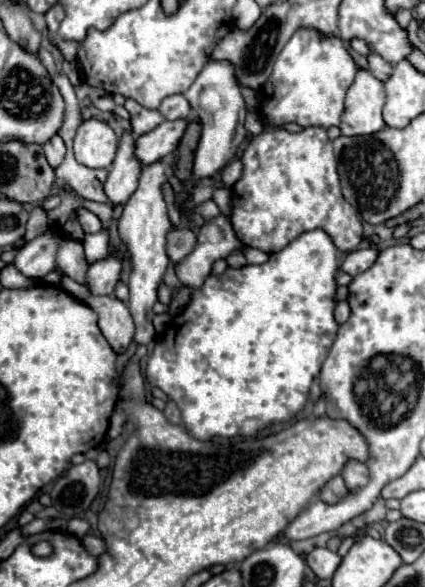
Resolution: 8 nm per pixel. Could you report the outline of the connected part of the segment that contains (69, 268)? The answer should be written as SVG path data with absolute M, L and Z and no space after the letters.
M61 237L61 247L57 251L57 267L61 267L65 275L71 277L73 281L85 283L89 263L83 255L83 245L67 237Z

